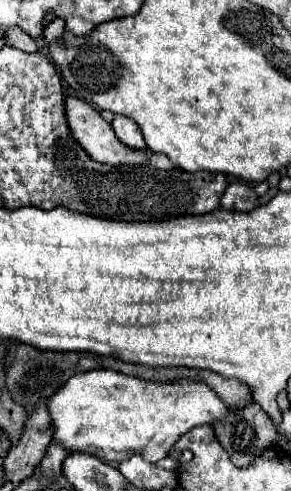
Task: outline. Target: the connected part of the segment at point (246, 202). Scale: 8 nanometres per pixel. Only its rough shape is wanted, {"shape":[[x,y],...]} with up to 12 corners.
{"shape":[[230,183],[222,195],[222,207],[252,211],[260,197],[254,187]]}

